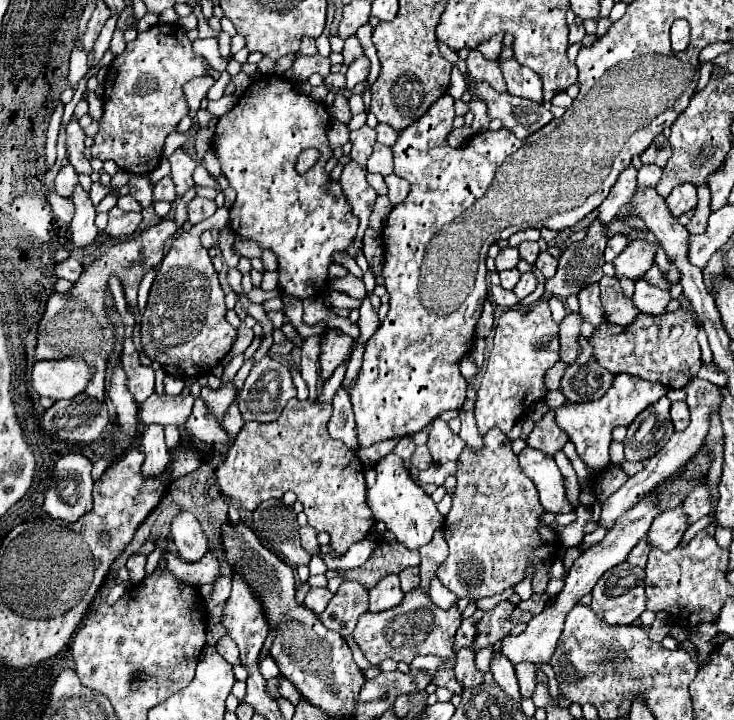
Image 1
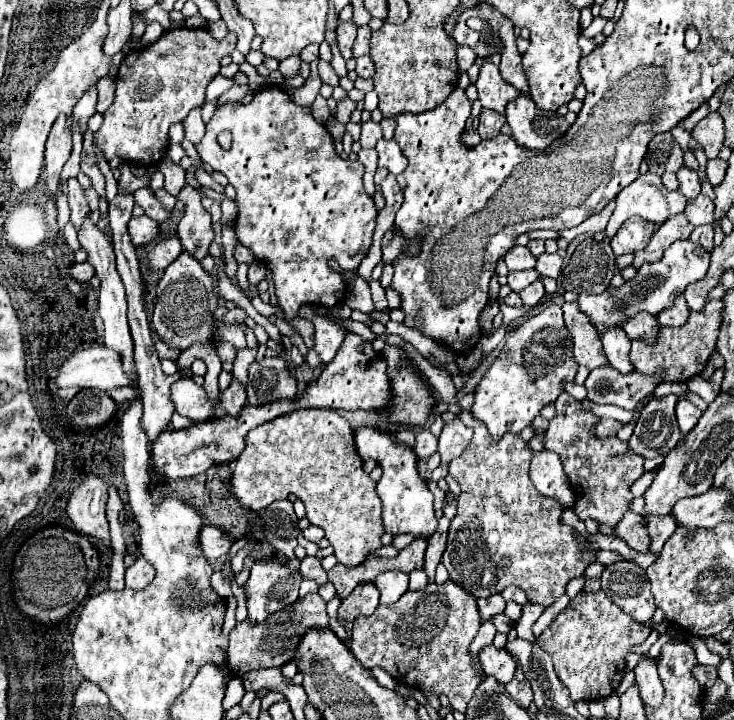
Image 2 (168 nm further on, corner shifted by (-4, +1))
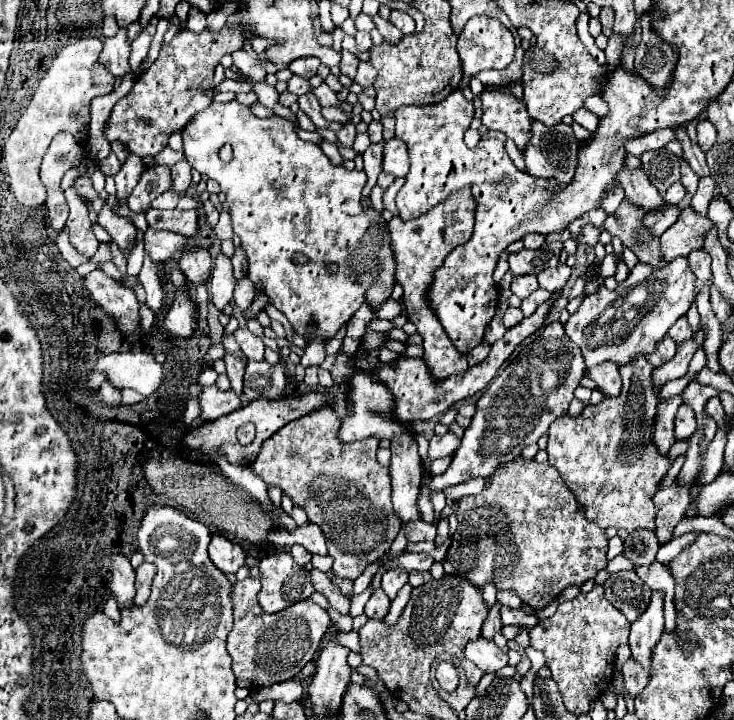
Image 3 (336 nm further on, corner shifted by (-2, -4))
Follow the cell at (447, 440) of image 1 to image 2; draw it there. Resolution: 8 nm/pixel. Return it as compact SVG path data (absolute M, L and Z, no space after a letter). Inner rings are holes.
M455 418L449 424L445 424L445 428L443 428L441 436L439 436L441 462L449 464L453 458L461 456L461 452L471 442L471 436L473 436L473 430L469 430L459 418Z

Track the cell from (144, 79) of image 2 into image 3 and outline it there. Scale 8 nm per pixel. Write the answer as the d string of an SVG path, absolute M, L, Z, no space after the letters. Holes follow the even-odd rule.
M223 27L221 31L193 33L189 29L179 31L169 45L163 45L159 57L151 67L137 75L133 89L115 103L107 123L107 141L121 141L127 151L143 157L155 157L165 145L171 133L181 131L199 111L211 105L213 97L213 71L223 55L243 47L243 35Z

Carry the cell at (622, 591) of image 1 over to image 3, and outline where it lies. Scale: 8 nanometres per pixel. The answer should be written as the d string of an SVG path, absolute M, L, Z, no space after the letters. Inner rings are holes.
M635 571L611 573L603 585L605 599L613 603L625 617L633 623L645 609L651 599L651 589L635 575Z

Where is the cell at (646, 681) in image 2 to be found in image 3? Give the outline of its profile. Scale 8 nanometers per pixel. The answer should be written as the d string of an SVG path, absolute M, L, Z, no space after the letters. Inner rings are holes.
M653 591L647 611L631 625L629 647L633 659L651 675L651 651L663 633L663 591Z

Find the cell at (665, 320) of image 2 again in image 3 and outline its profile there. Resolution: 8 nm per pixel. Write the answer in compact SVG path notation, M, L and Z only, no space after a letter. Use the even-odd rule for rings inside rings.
M685 315L677 319L677 323L671 327L669 335L675 339L675 343L683 343L683 341L691 339L693 333L691 333L691 329L689 329L689 323L687 323L687 317L685 317Z

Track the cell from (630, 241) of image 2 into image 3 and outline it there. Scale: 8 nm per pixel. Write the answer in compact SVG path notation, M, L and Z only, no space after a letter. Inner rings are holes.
M667 205L667 211L661 211L661 215L645 215L643 227L653 237L659 237L659 235L663 235L663 231L667 231L675 223L677 217L679 217L679 209L673 205Z

